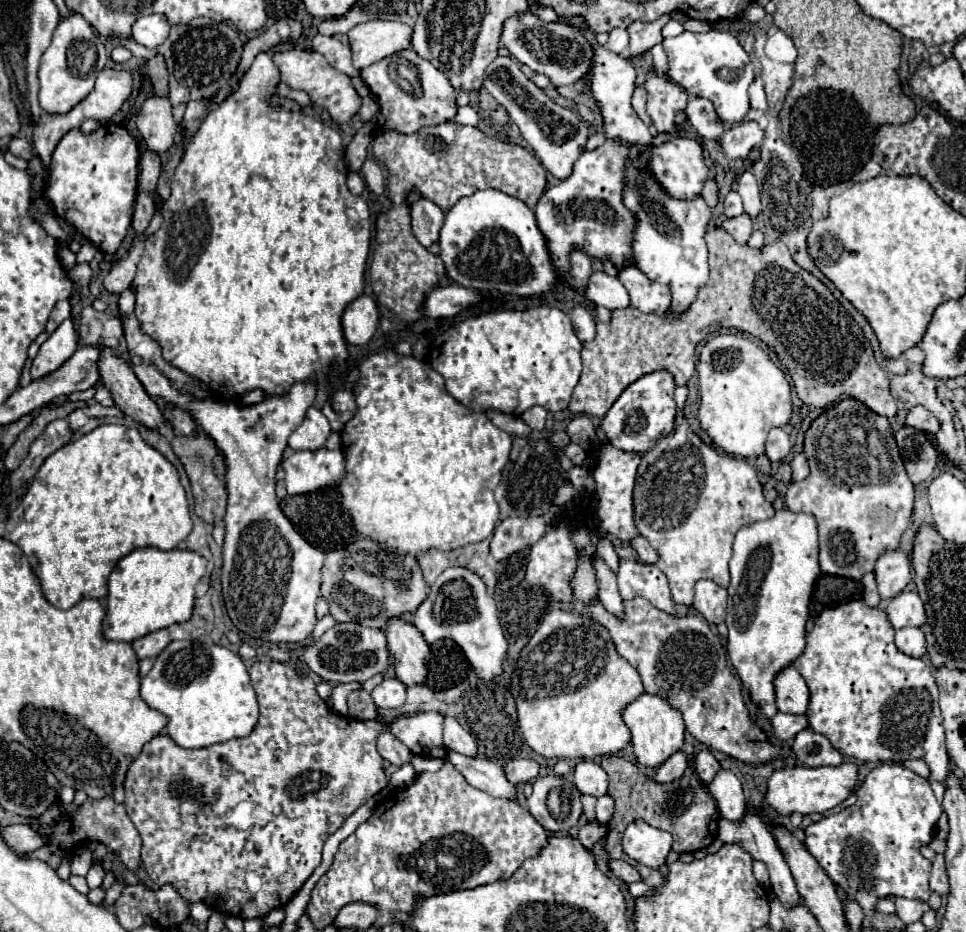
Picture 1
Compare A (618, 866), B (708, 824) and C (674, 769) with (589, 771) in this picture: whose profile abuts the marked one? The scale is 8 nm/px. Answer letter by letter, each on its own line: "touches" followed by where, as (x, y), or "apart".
A: apart
B: touches (607, 775)
C: apart

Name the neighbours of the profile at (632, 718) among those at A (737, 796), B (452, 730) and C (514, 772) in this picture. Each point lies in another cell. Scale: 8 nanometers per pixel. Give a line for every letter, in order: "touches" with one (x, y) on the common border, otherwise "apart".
A: apart
B: apart
C: apart

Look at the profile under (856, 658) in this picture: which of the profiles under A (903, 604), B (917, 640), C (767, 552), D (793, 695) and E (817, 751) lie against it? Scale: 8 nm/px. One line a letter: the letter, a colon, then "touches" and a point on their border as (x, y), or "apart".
A: touches (889, 619)
B: touches (903, 651)
C: touches (803, 650)
D: touches (806, 684)
E: touches (827, 739)

